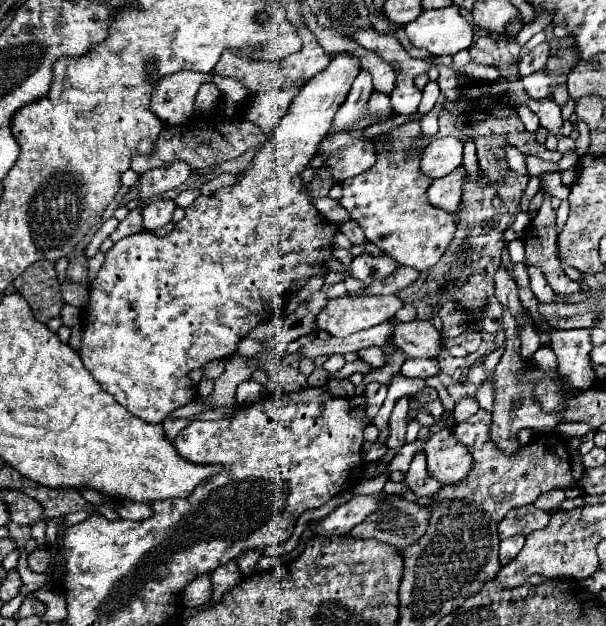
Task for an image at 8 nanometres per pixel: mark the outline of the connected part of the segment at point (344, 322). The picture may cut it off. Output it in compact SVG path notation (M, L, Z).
M338 296L328 298L326 308L316 316L316 328L326 330L332 336L350 336L354 332L372 328L394 318L402 300L390 296Z

